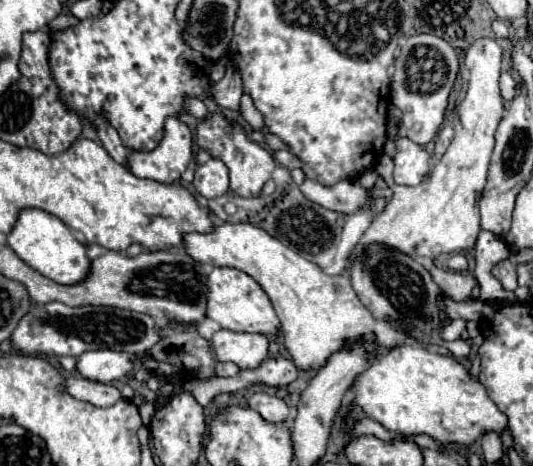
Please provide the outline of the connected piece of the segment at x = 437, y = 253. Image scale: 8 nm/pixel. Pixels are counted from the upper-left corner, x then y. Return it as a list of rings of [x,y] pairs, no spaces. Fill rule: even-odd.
[[[480,38],[468,48],[466,68],[470,72],[470,80],[462,102],[454,110],[454,140],[420,188],[398,186],[393,180],[393,159],[383,154],[377,160],[375,170],[392,188],[392,198],[354,246],[346,262],[346,270],[352,270],[356,262],[366,264],[366,248],[370,244],[380,244],[412,258],[431,258],[437,267],[444,267],[449,257],[462,250],[470,250],[476,244],[476,236],[480,232],[478,204],[486,186],[488,162],[494,150],[494,132],[504,112],[504,100],[498,88],[500,62],[502,48],[494,38]]]

